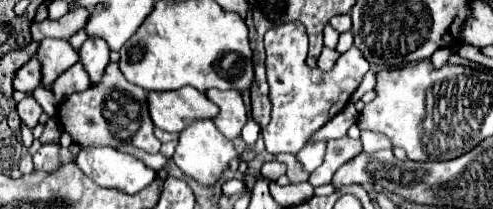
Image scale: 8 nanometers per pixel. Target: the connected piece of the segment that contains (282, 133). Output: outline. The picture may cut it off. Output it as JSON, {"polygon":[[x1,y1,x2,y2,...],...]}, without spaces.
{"polygon":[[297,22,275,26,265,34,265,68,269,100,273,104,273,110,271,122,261,130,261,134,269,154,297,154,305,146,307,138,331,120,331,108,337,112,343,110,343,106,349,102,351,94,357,90,357,86,369,70,369,62,361,56,361,52,357,52,355,46,341,54,331,72,309,68,306,64,308,48,309,40,305,26,299,26]]}

